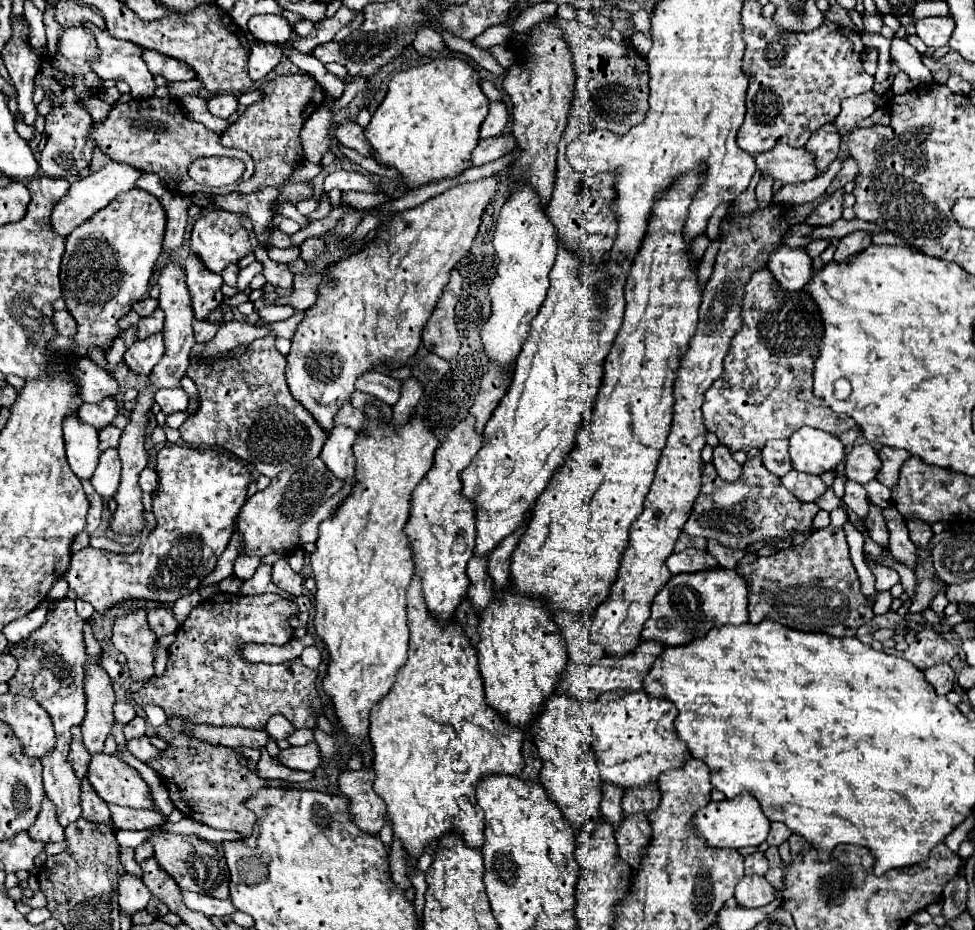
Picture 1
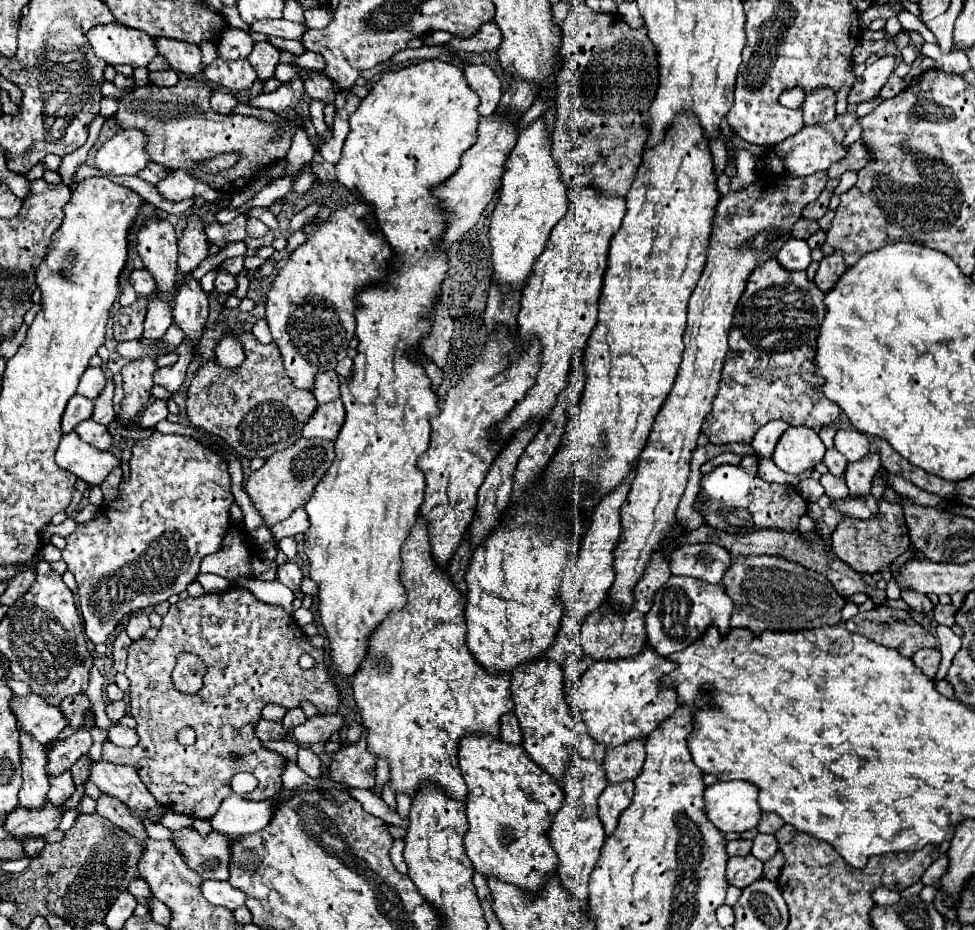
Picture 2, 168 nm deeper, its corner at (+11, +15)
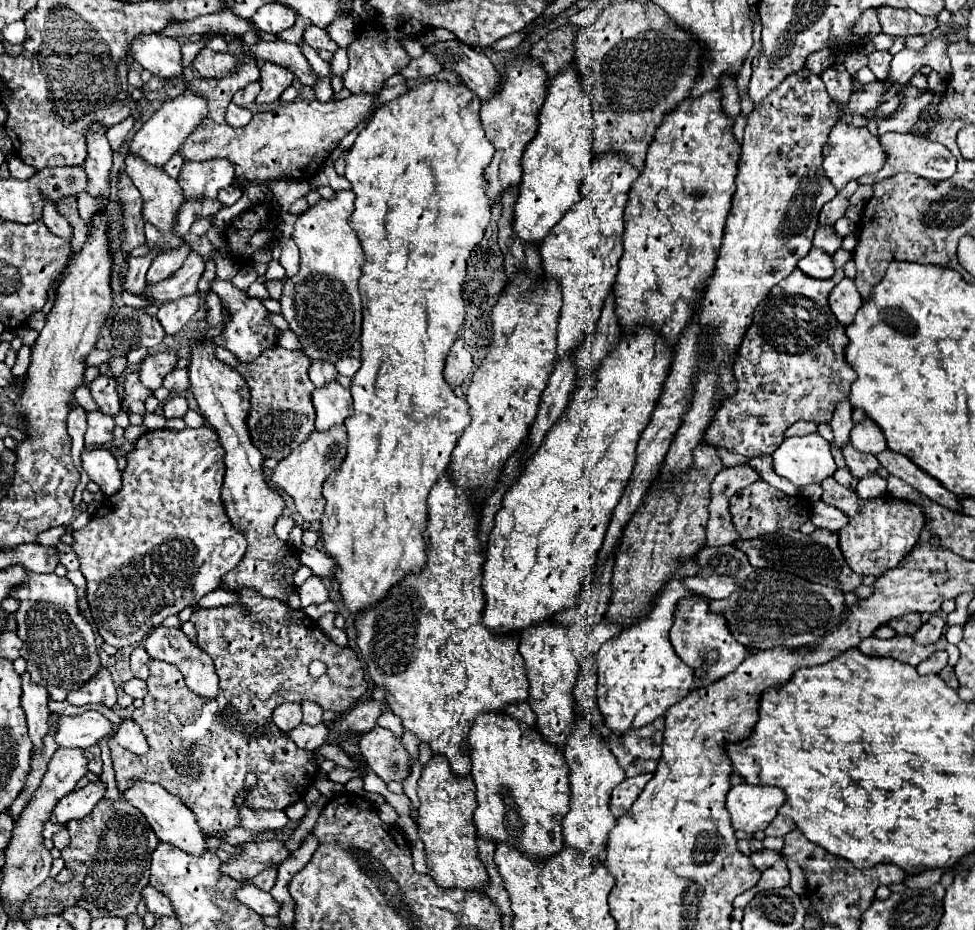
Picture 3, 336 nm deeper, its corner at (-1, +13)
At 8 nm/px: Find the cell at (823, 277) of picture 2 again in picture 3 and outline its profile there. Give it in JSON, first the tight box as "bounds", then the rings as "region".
{"bounds":[829,279,861,327],"region":[[[843,279],[835,285],[835,289],[829,295],[829,307],[837,321],[847,327],[855,319],[855,313],[861,307],[861,295],[855,289],[855,283],[851,279]]]}

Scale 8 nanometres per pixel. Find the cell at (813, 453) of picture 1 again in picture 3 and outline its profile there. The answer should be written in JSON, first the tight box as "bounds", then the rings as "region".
{"bounds":[773,433,837,487],"region":[[[813,433],[807,437],[785,439],[773,453],[773,469],[795,487],[805,487],[833,477],[837,465],[829,443],[819,433]]]}

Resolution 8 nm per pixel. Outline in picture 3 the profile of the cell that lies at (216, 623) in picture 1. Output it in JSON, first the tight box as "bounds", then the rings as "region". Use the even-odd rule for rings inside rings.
{"bounds":[109,589,367,833],"region":[[[241,589],[237,591],[237,595],[237,603],[213,609],[199,609],[191,615],[191,621],[197,627],[199,645],[213,659],[215,673],[219,675],[217,697],[207,699],[191,693],[177,667],[151,659],[151,675],[147,679],[149,693],[143,699],[143,705],[131,715],[135,723],[141,725],[151,749],[145,755],[135,755],[122,749],[113,738],[109,741],[115,779],[121,795],[135,781],[157,783],[169,793],[177,795],[183,805],[187,805],[195,813],[199,825],[207,833],[225,833],[239,827],[241,817],[233,799],[237,791],[245,787],[245,775],[249,771],[257,775],[257,787],[245,799],[245,805],[249,809],[287,809],[289,805],[303,799],[307,789],[315,783],[319,773],[315,753],[297,747],[285,733],[275,727],[275,723],[271,721],[271,713],[277,705],[285,701],[301,703],[305,699],[311,699],[323,709],[347,713],[347,709],[355,705],[359,697],[367,691],[367,681],[363,677],[363,667],[357,653],[351,647],[335,645],[321,631],[317,621],[309,619],[301,609],[291,609],[279,599],[261,597],[253,589]],[[313,659],[321,659],[327,665],[327,673],[317,679],[311,677],[307,671]]]}

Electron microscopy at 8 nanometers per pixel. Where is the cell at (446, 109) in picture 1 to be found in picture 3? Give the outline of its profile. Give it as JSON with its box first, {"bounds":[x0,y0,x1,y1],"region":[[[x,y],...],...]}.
{"bounds":[321,81,493,613],"region":[[[425,81],[411,89],[409,93],[381,105],[365,129],[357,135],[353,147],[349,149],[345,163],[345,179],[351,181],[351,189],[355,193],[355,209],[351,213],[351,227],[357,231],[357,237],[361,241],[361,247],[365,251],[365,263],[363,263],[363,275],[359,279],[359,293],[361,293],[361,305],[363,305],[363,325],[361,325],[361,369],[353,375],[351,379],[351,395],[353,395],[353,415],[345,419],[347,427],[347,455],[337,471],[329,475],[329,479],[323,485],[323,495],[327,499],[325,513],[321,519],[321,537],[325,541],[327,553],[339,563],[339,571],[335,573],[335,579],[341,583],[341,593],[347,609],[351,613],[363,611],[387,591],[403,579],[403,575],[409,575],[411,571],[419,571],[427,559],[427,545],[425,545],[425,529],[427,529],[427,497],[431,487],[437,483],[439,475],[447,469],[451,461],[451,451],[455,449],[463,429],[471,423],[469,415],[469,405],[465,399],[457,397],[455,391],[445,383],[443,379],[443,367],[445,367],[445,357],[451,349],[451,345],[457,339],[457,331],[465,319],[465,303],[461,297],[461,285],[465,279],[465,267],[471,251],[475,245],[483,239],[485,229],[491,221],[491,199],[487,197],[487,177],[485,169],[489,161],[493,159],[493,143],[485,137],[485,131],[479,121],[479,105],[481,99],[471,93],[467,87],[451,87],[445,81]]]}

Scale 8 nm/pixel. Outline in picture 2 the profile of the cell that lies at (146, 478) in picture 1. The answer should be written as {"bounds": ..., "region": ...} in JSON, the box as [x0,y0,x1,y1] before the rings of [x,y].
{"bounds":[55,431,121,485],"region":[[[75,431],[61,435],[55,461],[89,485],[101,485],[115,467],[121,467],[121,459],[83,443]]]}

